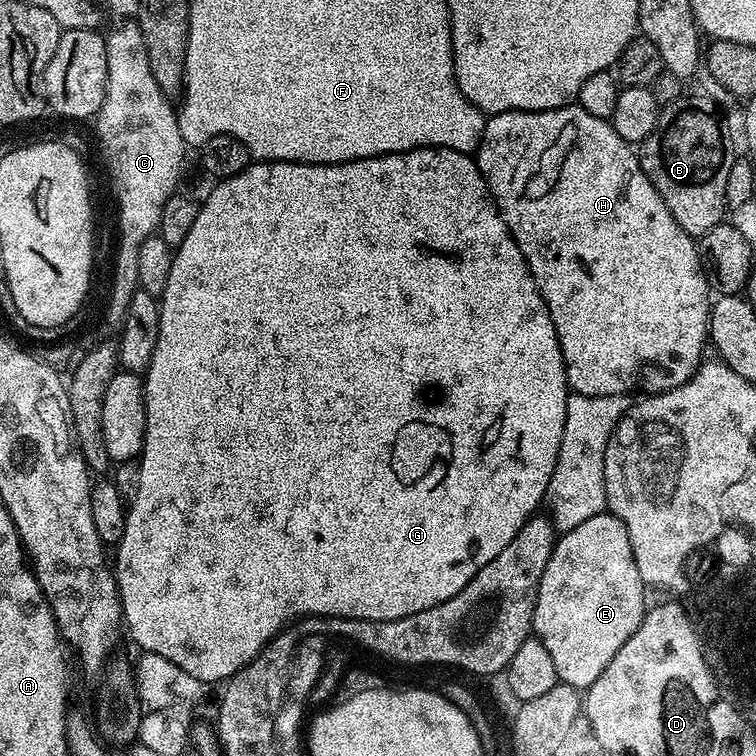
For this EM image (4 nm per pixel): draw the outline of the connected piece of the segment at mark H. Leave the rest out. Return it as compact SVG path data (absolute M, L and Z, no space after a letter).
M569 106L569 107L566 107L566 108L555 108L555 109L554 109L554 110L546 110L546 111L545 111L545 112L498 112L498 113L495 113L495 114L492 114L492 115L489 115L489 116L488 116L488 117L487 117L487 119L485 119L485 121L484 121L484 133L483 133L483 134L482 134L482 138L481 138L481 139L480 139L480 145L478 145L478 146L477 146L477 148L476 148L476 150L475 150L475 153L474 153L474 159L475 159L475 161L476 161L476 165L477 165L477 166L478 166L478 170L479 170L479 171L480 171L480 173L481 173L481 174L482 174L482 178L483 178L483 179L484 179L484 181L485 181L485 182L486 182L486 186L487 186L487 187L488 187L488 189L489 189L489 190L490 190L490 194L491 194L491 195L492 195L492 200L493 200L493 202L494 202L494 203L496 203L496 209L497 209L497 210L498 210L498 211L500 211L500 213L501 213L501 214L502 214L502 218L503 218L503 219L504 219L504 221L505 221L505 222L506 222L506 226L507 226L507 227L508 227L508 229L509 229L509 230L510 230L510 234L511 234L511 235L512 235L512 237L513 237L513 238L514 238L514 242L515 242L515 243L516 243L516 245L517 245L517 246L518 246L518 250L522 250L522 254L523 254L523 255L524 255L524 257L525 257L525 258L526 258L526 262L527 262L527 263L528 263L528 269L529 269L529 270L530 270L530 274L531 274L531 275L532 275L532 277L533 277L533 278L534 278L534 282L535 282L535 283L536 283L536 285L537 285L537 286L538 286L538 290L539 290L539 291L540 291L540 293L541 293L541 294L542 294L542 298L543 298L543 299L544 299L544 301L545 301L545 302L546 302L546 306L547 306L547 307L548 307L548 309L549 309L549 310L550 310L550 318L551 318L551 319L552 319L552 321L553 321L553 322L554 322L554 330L555 330L555 331L556 331L556 333L557 333L557 334L558 334L558 342L559 342L559 343L560 343L560 349L561 349L561 350L562 350L562 358L563 358L563 359L564 359L564 365L565 365L565 366L566 366L566 374L567 374L567 375L568 375L568 386L569 386L569 389L571 389L571 391L572 391L572 392L573 392L573 393L576 393L576 394L579 394L579 395L581 395L581 396L628 396L628 395L629 395L629 394L633 394L633 393L632 393L632 392L640 392L640 393L636 393L636 394L655 394L655 393L658 393L658 392L665 392L665 391L666 391L666 390L674 390L674 386L682 386L682 385L683 385L683 384L685 384L685 383L686 383L686 382L687 382L687 380L688 380L688 379L689 379L689 378L691 378L691 376L693 376L693 374L694 374L694 373L695 373L695 372L696 372L696 370L697 370L697 368L699 368L699 367L700 367L700 365L701 365L701 363L702 363L702 357L700 357L700 355L702 355L702 354L703 354L703 352L704 352L704 344L705 344L705 348L706 348L706 341L707 341L707 340L708 340L708 339L709 339L709 334L708 334L708 314L709 314L709 311L710 311L710 295L709 295L709 296L708 296L708 288L709 288L709 289L710 289L710 282L709 282L709 281L708 281L708 279L707 279L707 278L706 278L706 277L704 277L704 269L703 269L703 268L701 268L701 267L700 267L700 250L699 250L699 247L698 247L698 244L697 244L697 241L696 241L696 240L695 240L695 239L693 239L693 237L691 237L691 236L687 236L687 234L686 234L686 233L684 233L684 231L683 231L683 230L682 230L682 226L678 226L678 222L674 222L674 214L670 214L670 210L669 210L669 209L668 209L668 207L667 207L667 206L666 206L666 202L662 202L662 198L661 198L661 197L660 197L660 195L659 195L659 194L658 194L658 190L654 190L654 186L653 186L653 185L652 185L652 183L651 183L651 182L650 182L650 178L646 178L646 174L645 174L645 173L644 173L644 171L643 171L643 170L642 170L642 166L641 166L641 165L640 165L640 157L639 157L639 155L638 155L638 152L637 152L637 149L636 149L636 148L635 148L635 147L633 147L633 145L630 145L630 144L628 144L628 143L627 143L627 142L626 142L626 141L624 141L624 139L623 139L623 138L621 138L621 136L620 136L620 135L618 135L618 134L617 134L617 133L616 133L616 131L614 131L614 130L613 130L613 129L612 129L612 125L611 125L611 123L609 123L609 121L606 121L606 120L603 120L603 119L602 119L602 118L594 118L594 114L586 114L586 110L582 110L582 109L581 109L581 108L579 108L579 107L578 107L578 106Z

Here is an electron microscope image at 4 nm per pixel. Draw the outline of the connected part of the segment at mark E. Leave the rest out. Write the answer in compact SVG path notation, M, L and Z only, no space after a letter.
M605 510L594 518L586 518L582 526L574 526L557 539L552 547L550 562L546 562L546 570L542 570L542 582L534 602L532 636L546 646L561 685L572 690L587 690L598 674L610 666L610 658L622 650L626 638L630 638L642 622L646 611L644 591L645 582L638 574L634 550L630 550L630 534L626 534L626 526L622 526L622 522L611 512Z

